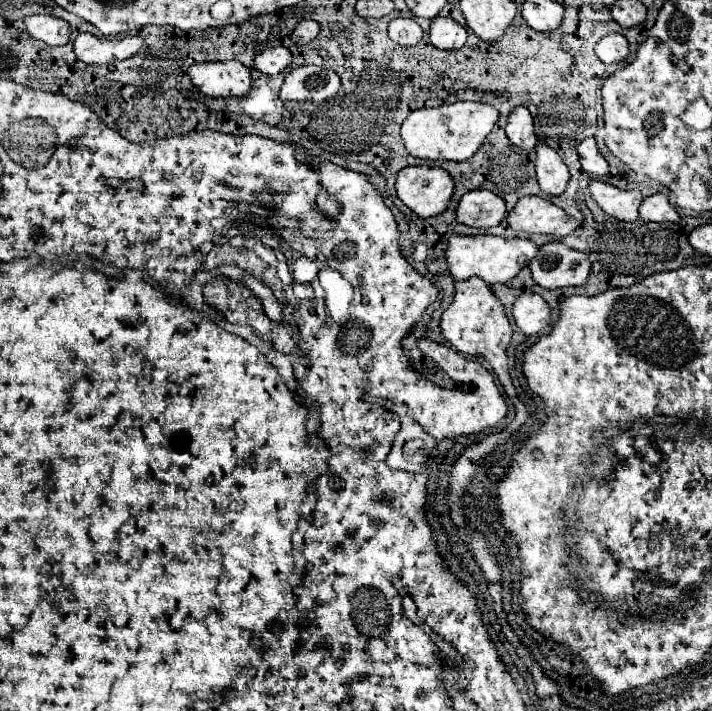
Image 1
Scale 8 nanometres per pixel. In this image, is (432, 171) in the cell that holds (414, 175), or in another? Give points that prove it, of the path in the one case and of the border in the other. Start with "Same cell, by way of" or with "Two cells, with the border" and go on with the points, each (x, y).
Same cell, by way of (424, 174)

